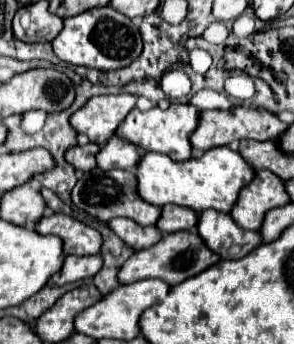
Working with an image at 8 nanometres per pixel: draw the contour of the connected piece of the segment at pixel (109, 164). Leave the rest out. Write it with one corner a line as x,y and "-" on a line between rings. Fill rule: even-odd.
116,136
112,140
108,140
96,156
98,168
102,168
102,170
114,170
114,168
134,170
138,160
140,160
138,146
134,146
126,140
120,140

